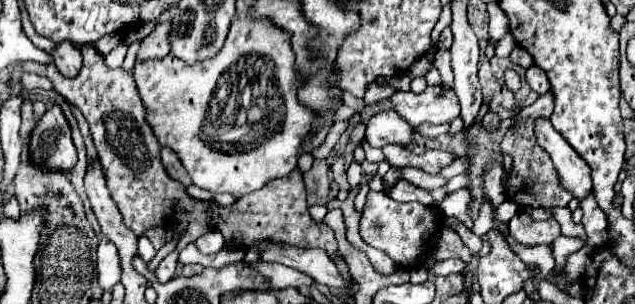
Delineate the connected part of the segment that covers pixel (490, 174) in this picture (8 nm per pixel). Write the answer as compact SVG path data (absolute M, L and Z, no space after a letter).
M491 164L487 168L487 174L485 174L485 194L493 200L495 206L503 204L505 202L505 192L501 188L501 176L503 176L503 166L501 164Z

